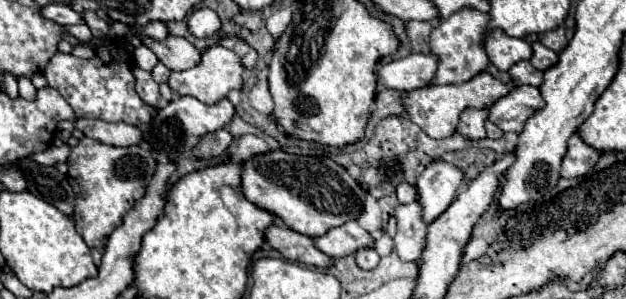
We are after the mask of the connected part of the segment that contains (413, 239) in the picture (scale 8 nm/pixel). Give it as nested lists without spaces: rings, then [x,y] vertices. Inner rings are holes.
[[[418,203],[396,207],[398,231],[394,237],[394,251],[402,261],[418,261],[426,241],[426,223],[422,221],[422,211]]]

